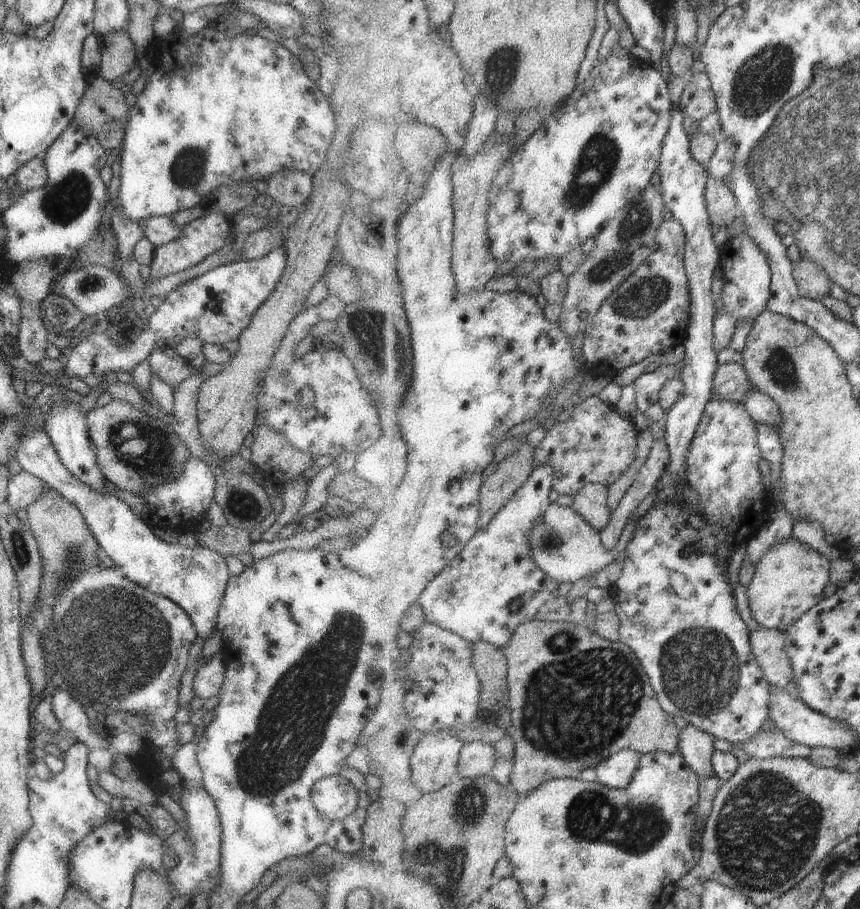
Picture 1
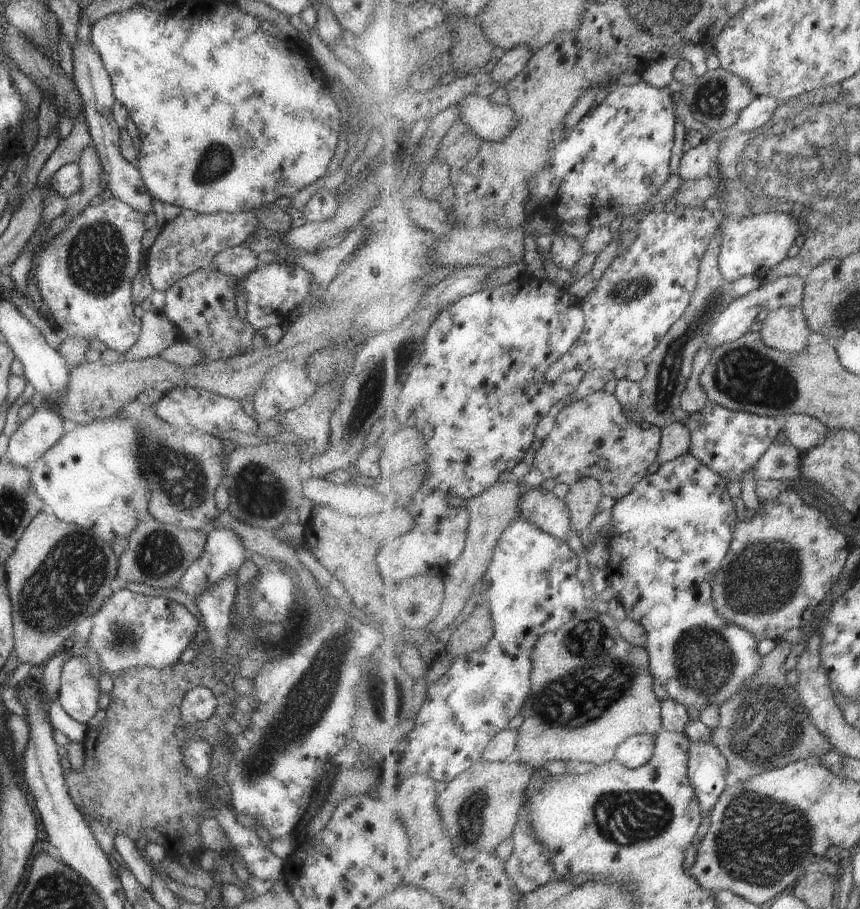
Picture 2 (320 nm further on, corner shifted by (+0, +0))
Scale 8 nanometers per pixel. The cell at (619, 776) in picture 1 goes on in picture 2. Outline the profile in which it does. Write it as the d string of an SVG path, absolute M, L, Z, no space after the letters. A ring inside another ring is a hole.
M640 734L627 739L615 752L615 760L636 769L648 763L655 754L655 735Z

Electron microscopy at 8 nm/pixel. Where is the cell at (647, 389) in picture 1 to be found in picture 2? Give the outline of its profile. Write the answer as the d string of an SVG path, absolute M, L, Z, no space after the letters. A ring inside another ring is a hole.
M789 275L788 277L778 278L769 283L763 281L757 290L735 299L730 308L724 310L719 315L718 321L714 322L713 328L706 338L708 340L707 343L713 345L715 350L715 348L719 348L722 344L739 340L751 330L753 322L757 320L757 314L760 314L763 309L770 311L781 307L803 306L806 280L800 276Z

